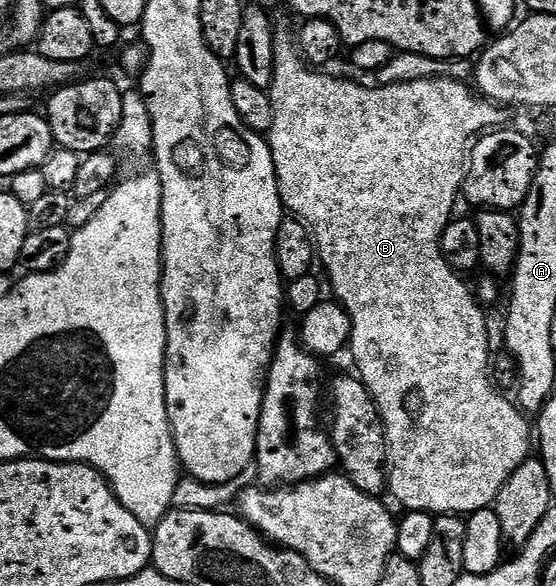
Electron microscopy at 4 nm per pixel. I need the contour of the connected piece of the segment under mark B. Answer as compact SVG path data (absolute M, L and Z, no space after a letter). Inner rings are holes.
M282 31L276 33L276 46L274 47L274 75L272 76L272 84L270 86L270 96L272 98L272 106L274 107L274 123L272 129L266 134L268 145L272 149L272 158L274 159L274 167L276 168L276 178L278 179L278 187L280 188L280 198L284 201L284 208L291 216L301 220L308 226L316 246L319 264L324 264L324 269L328 272L328 281L332 284L335 300L343 305L345 311L350 315L350 323L352 324L352 339L350 342L350 354L356 360L355 372L358 374L359 380L363 381L368 393L374 399L376 409L380 413L380 418L384 420L384 440L388 443L388 484L387 492L393 493L398 500L405 506L405 510L411 511L417 509L423 513L431 513L433 515L471 515L479 511L479 509L487 509L493 504L498 495L498 491L502 491L504 484L510 479L510 475L514 475L514 471L518 471L518 467L522 467L522 463L528 460L534 449L534 429L528 426L529 418L526 416L523 409L516 404L511 396L505 395L501 390L497 389L490 376L490 352L488 353L488 321L484 318L485 306L478 300L477 294L468 290L468 285L463 276L448 266L446 259L440 250L440 240L442 239L442 231L447 227L449 221L453 220L454 212L452 208L456 205L456 200L459 202L462 197L462 186L464 184L464 170L466 168L466 154L469 152L470 146L475 142L476 138L481 136L485 131L491 131L497 127L503 126L505 110L501 108L495 101L488 100L487 97L480 96L479 92L473 91L465 82L455 81L449 77L431 77L422 78L420 81L403 82L401 85L381 85L371 89L368 85L355 85L352 81L343 81L340 77L331 77L331 72L321 71L319 68L313 67L304 60L303 56L298 52L297 46L287 37Z

